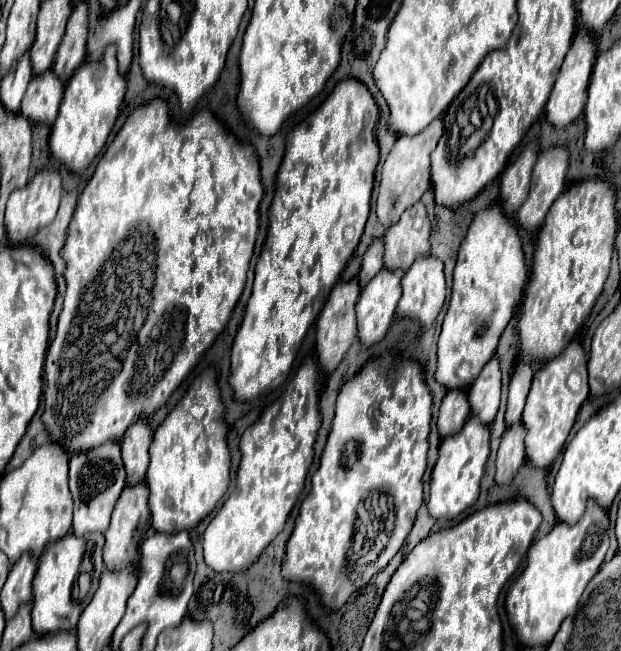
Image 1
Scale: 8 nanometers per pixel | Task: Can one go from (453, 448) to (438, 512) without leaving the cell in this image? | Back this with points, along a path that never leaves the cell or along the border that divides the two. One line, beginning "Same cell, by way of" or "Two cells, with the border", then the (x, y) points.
Same cell, by way of (451, 478), (438, 486)

